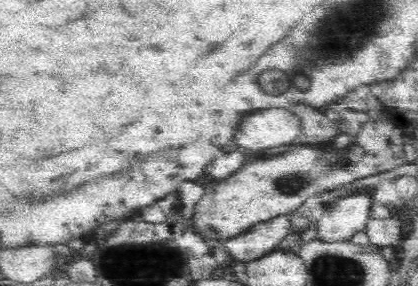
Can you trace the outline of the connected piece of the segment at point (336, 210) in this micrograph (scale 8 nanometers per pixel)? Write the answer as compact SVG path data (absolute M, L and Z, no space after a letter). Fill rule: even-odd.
M348 194L324 205L323 215L316 221L317 240L324 244L349 240L365 229L371 204L372 198L367 194Z

